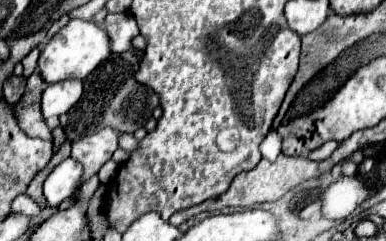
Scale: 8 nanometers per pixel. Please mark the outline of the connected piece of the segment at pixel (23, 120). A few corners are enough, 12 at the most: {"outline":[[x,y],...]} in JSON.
{"outline":[[37,72],[17,104],[19,126],[41,140],[53,134],[41,118],[45,80]]}

